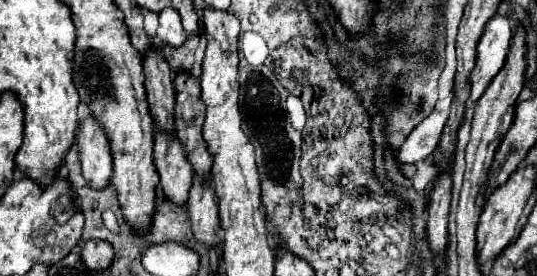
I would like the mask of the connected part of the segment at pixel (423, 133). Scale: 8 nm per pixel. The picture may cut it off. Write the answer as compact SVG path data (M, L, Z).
M453 92L449 98L439 99L436 102L434 112L428 118L424 118L410 132L410 136L406 138L406 142L396 152L396 162L398 164L418 164L418 162L426 160L434 152L434 148L440 142L442 128L444 128L444 124L446 124L446 120L448 120L450 114L448 107L452 96Z

